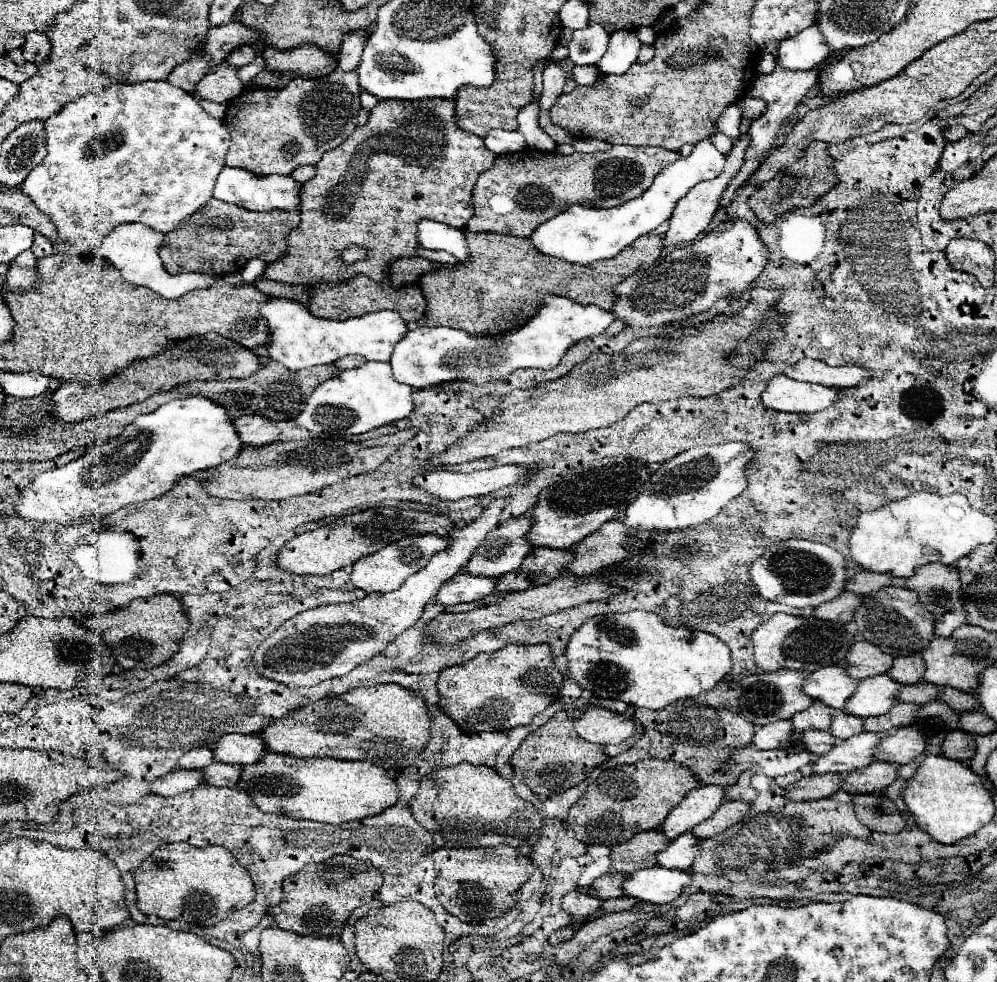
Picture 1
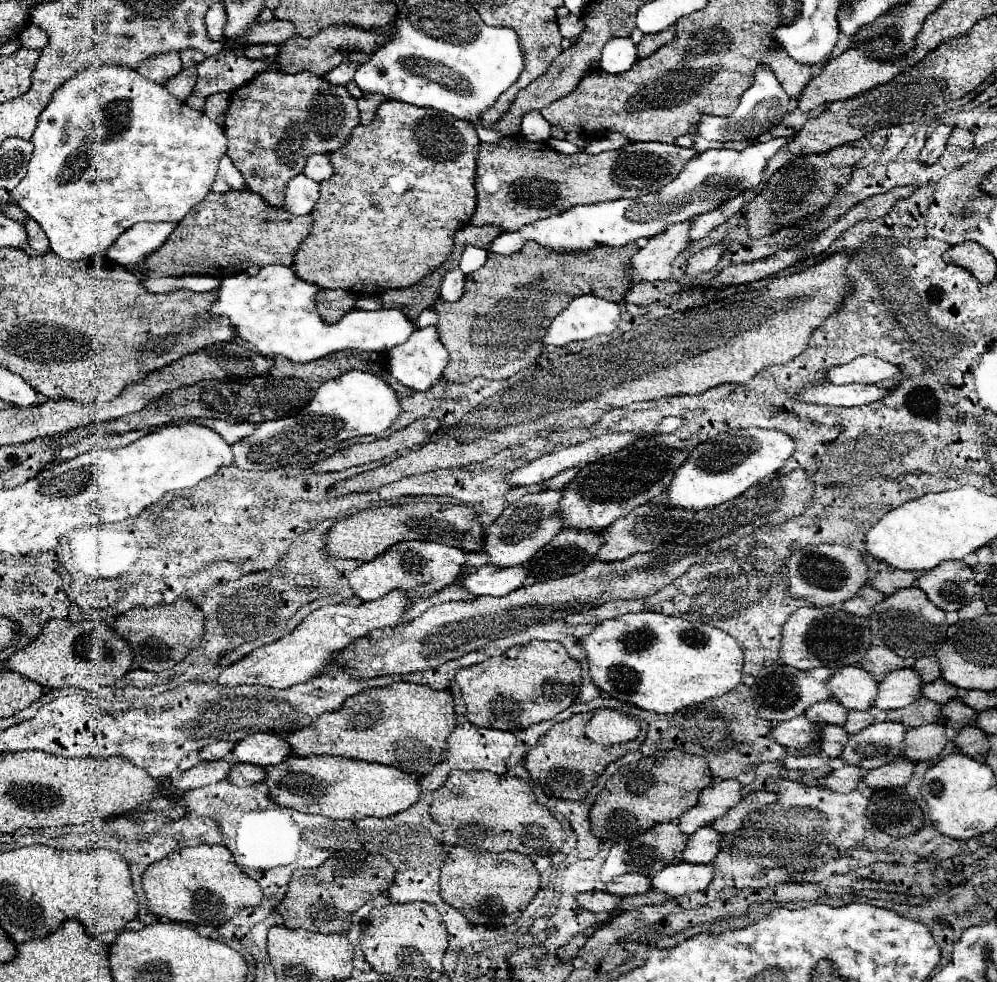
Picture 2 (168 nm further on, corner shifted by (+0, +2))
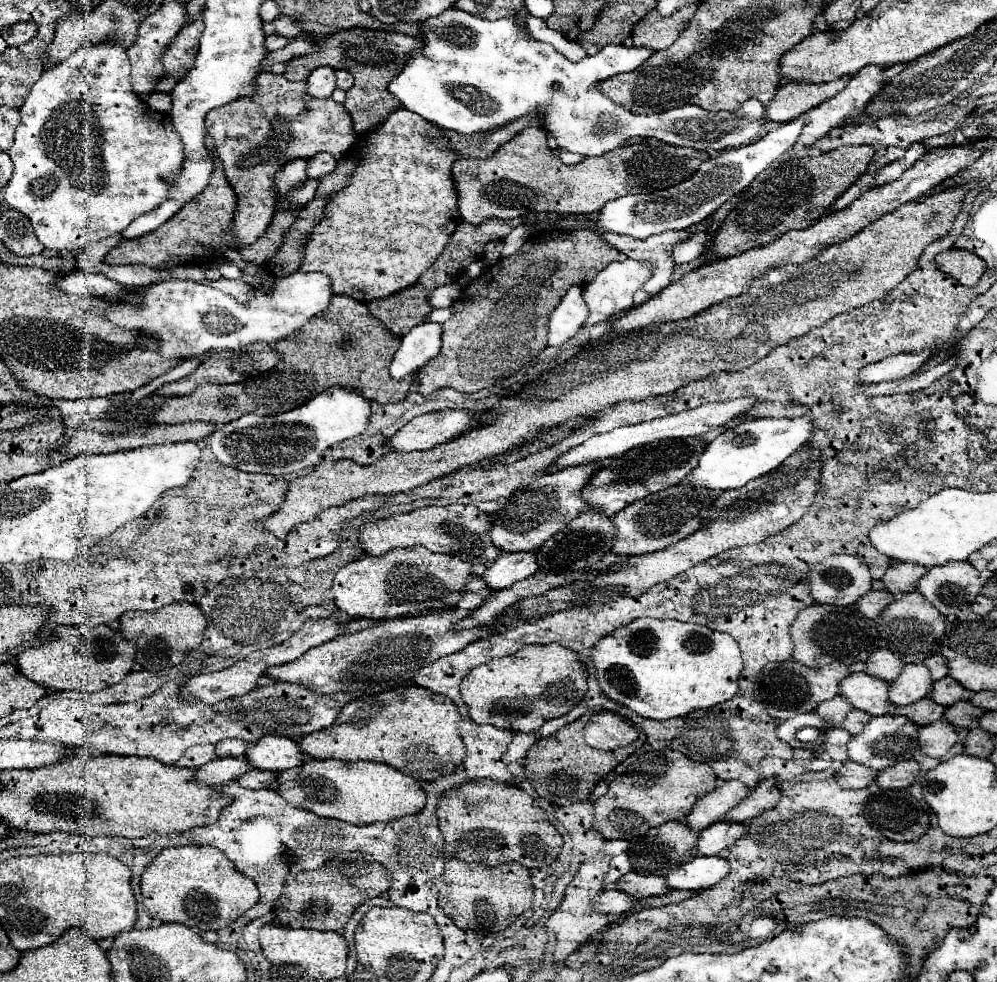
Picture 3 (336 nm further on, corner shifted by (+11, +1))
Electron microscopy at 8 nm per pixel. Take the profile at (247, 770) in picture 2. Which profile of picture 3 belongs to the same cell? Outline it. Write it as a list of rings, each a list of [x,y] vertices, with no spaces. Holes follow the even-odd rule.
[[[252,769],[250,773],[244,773],[238,783],[246,789],[264,789],[264,787],[274,787],[278,779],[278,773],[266,773],[262,769]]]

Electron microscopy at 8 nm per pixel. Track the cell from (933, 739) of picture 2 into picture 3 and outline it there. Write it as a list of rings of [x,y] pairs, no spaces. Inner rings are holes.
[[[940,719],[926,727],[920,727],[918,745],[930,757],[944,757],[958,743],[958,739],[958,729],[946,719]]]

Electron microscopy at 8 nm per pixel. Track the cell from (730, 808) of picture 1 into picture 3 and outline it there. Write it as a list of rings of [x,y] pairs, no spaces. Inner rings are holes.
[[[764,779],[758,787],[754,787],[750,791],[750,795],[746,799],[742,799],[728,815],[726,819],[732,819],[732,821],[748,821],[748,819],[754,819],[758,815],[762,815],[764,811],[772,809],[778,805],[780,801],[780,789],[778,789],[778,783],[774,779]]]

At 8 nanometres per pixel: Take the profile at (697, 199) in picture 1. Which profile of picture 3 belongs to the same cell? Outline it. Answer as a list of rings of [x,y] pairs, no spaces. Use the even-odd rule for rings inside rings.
[[[622,261],[622,263],[610,263],[604,271],[600,271],[596,275],[596,279],[592,283],[588,283],[582,291],[582,297],[590,309],[588,319],[584,321],[584,325],[596,325],[602,321],[608,321],[608,317],[618,315],[626,309],[632,307],[632,297],[634,293],[644,285],[644,281],[650,277],[650,265],[642,265],[640,261]]]

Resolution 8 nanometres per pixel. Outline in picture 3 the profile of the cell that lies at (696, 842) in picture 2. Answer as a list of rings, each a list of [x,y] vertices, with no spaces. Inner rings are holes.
[[[736,821],[714,823],[700,833],[698,853],[714,855],[714,849],[728,849],[734,841],[744,837],[744,833],[746,833],[746,823],[736,823]]]

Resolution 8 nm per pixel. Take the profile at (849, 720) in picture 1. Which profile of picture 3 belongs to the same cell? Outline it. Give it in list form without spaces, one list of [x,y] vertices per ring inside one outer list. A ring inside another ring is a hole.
[[[852,709],[852,711],[848,713],[848,717],[846,717],[846,721],[842,723],[842,727],[844,727],[846,731],[850,731],[852,735],[858,735],[870,719],[872,719],[870,713],[866,713],[866,711],[858,711],[858,709]]]

